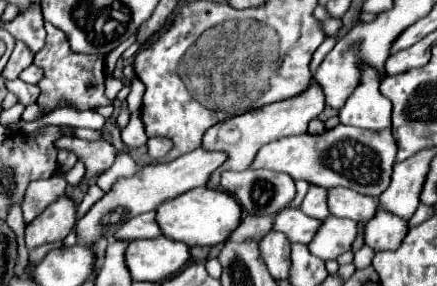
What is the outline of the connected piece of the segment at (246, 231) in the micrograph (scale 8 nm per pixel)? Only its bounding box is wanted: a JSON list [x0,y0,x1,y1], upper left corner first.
[229,213,277,241]

